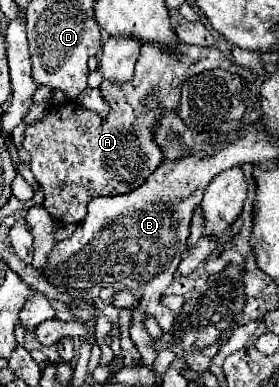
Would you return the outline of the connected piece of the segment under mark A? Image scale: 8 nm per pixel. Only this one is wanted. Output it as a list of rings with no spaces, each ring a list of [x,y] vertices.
[[[145,43],[135,63],[131,83],[101,83],[101,95],[109,103],[105,117],[81,105],[71,105],[69,101],[51,107],[41,121],[29,125],[23,147],[31,153],[31,171],[45,191],[43,207],[47,213],[61,223],[81,223],[87,215],[87,203],[93,197],[119,195],[121,191],[139,187],[163,161],[163,153],[155,143],[159,113],[179,107],[181,87],[189,77],[215,67],[239,73],[247,81],[256,78],[251,71],[227,59],[217,47],[179,43],[175,49],[165,49],[155,43]]]

